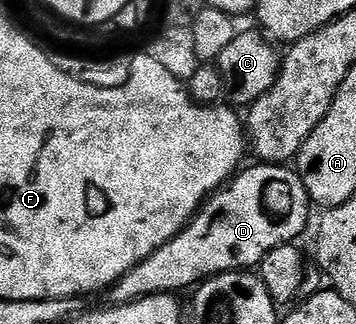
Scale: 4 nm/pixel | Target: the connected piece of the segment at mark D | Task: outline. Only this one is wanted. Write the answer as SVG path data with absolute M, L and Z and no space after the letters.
M256 162L253 165L253 168L245 167L237 171L219 192L212 193L204 201L203 207L193 216L192 221L173 240L154 250L150 258L143 260L117 284L113 284L110 289L111 303L132 304L143 296L180 294L183 288L195 289L209 276L255 269L264 261L266 254L270 254L270 250L278 250L278 246L299 241L299 236L308 224L308 208L310 209L308 191L300 180L299 171L292 169L291 172L291 167L282 164Z

